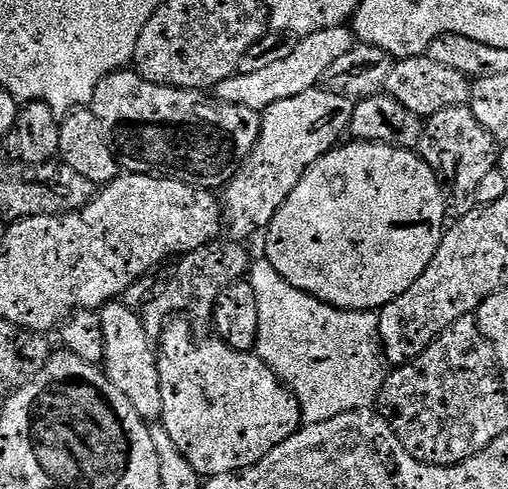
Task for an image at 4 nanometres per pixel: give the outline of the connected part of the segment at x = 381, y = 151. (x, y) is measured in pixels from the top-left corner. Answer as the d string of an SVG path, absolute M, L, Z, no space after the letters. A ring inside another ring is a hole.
M352 141L351 146L336 145L331 151L318 158L305 172L305 176L293 188L289 200L275 214L275 219L265 231L267 237L266 261L273 264L273 268L293 288L297 288L306 294L312 294L315 298L327 302L330 306L336 306L342 310L370 310L378 312L384 306L390 304L401 292L405 292L429 268L429 260L437 252L437 248L443 239L445 223L448 221L449 207L445 201L442 186L439 184L435 173L429 168L429 164L419 157L418 153L410 150L398 150L392 146L382 146L380 142L356 142Z

